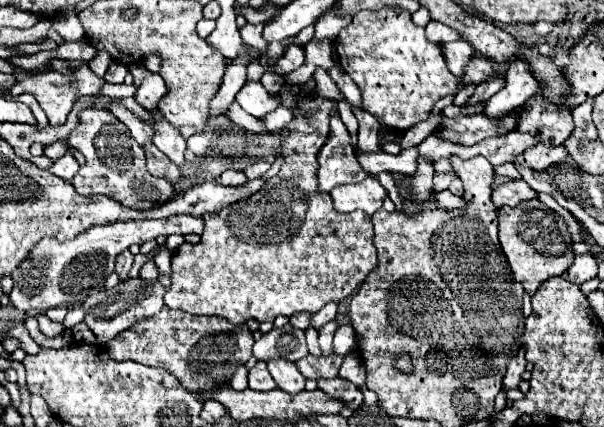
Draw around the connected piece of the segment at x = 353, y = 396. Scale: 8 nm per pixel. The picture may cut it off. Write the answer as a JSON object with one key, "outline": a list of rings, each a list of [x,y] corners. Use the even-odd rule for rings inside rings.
{"outline":[[[334,378],[334,380],[318,380],[318,388],[324,390],[330,398],[336,398],[336,400],[342,400],[346,402],[348,406],[362,406],[364,402],[364,396],[360,392],[358,386],[354,386],[352,382],[344,380],[344,378]]]}

